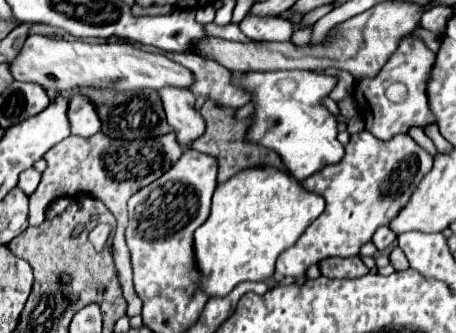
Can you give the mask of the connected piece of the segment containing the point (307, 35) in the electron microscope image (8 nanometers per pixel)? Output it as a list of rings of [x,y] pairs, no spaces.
[[[310,25],[304,29],[294,31],[291,37],[291,42],[298,46],[303,46],[310,43],[313,26]]]

